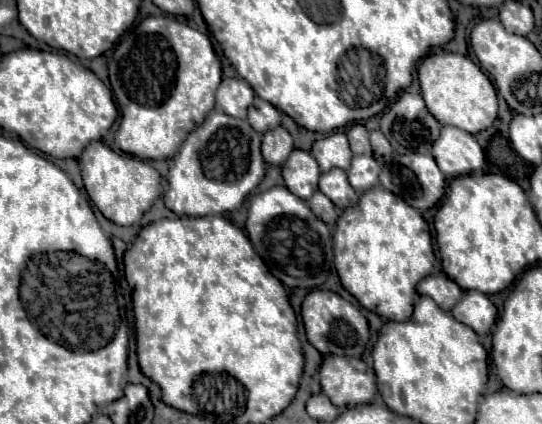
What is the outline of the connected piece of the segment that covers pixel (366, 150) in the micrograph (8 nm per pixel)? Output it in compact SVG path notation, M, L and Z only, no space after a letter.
M355 123L349 127L347 131L347 137L349 137L349 143L351 143L351 151L357 153L357 155L369 155L371 153L371 145L369 145L369 131Z

